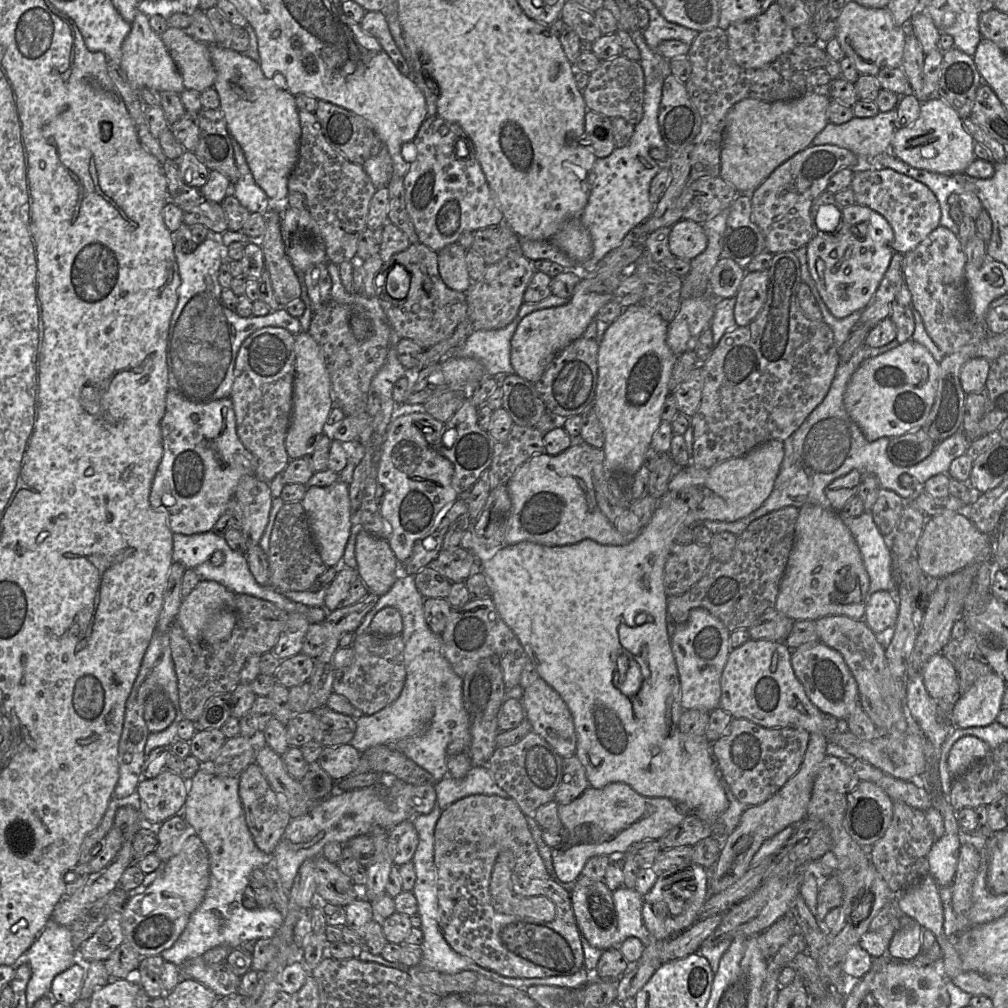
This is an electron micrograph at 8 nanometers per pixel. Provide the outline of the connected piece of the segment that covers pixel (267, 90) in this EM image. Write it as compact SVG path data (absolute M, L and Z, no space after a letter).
M209 43L207 46L216 70L213 88L219 95L219 109L224 115L228 132L241 146L255 182L268 196L269 209L275 209L281 213L282 219L282 213L289 207L287 202L288 180L298 161L301 138L299 109L295 102L295 95L278 87L272 79L266 78L260 64L244 53L235 52L218 43Z

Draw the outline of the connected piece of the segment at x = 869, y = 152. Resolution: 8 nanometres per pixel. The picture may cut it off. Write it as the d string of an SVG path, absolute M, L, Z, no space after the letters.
M896 107L874 117L853 117L846 123L828 123L811 145L832 144L854 153L861 164L872 164L878 156L889 152L896 130Z

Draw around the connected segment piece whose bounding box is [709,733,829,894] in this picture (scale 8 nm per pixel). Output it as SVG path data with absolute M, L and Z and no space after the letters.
M810 733L807 749L797 772L766 801L745 808L737 826L723 841L720 856L711 868L710 894L717 894L739 880L751 867L751 860L764 841L788 826L796 826L806 818L814 779L827 755L828 743L824 735Z

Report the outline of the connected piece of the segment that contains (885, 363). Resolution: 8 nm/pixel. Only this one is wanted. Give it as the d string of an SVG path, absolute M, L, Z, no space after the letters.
M908 340L860 364L847 385L844 407L869 442L919 429L934 403L939 368L926 347Z

